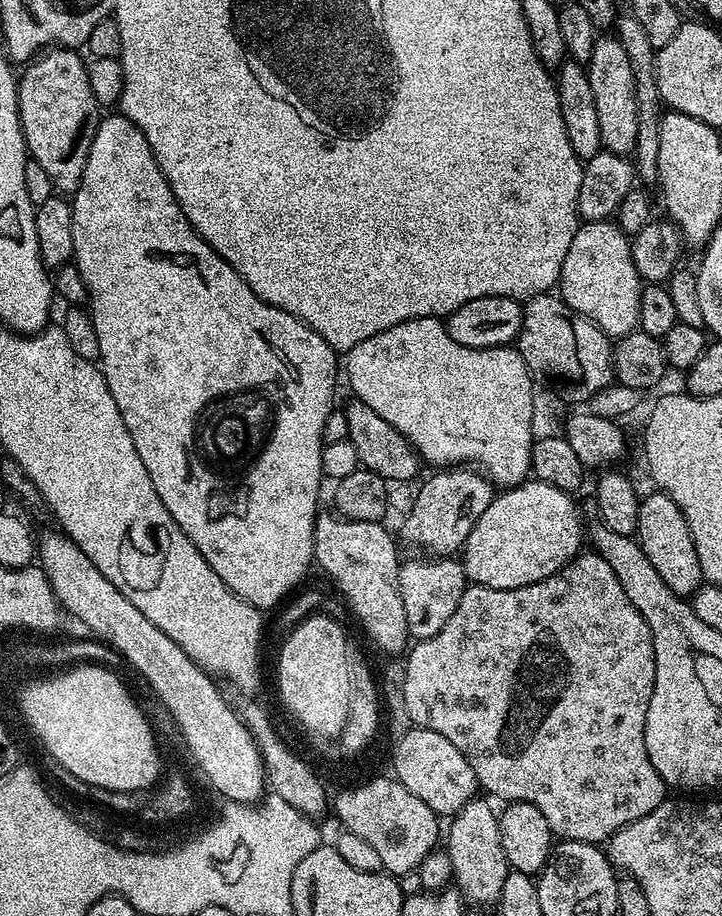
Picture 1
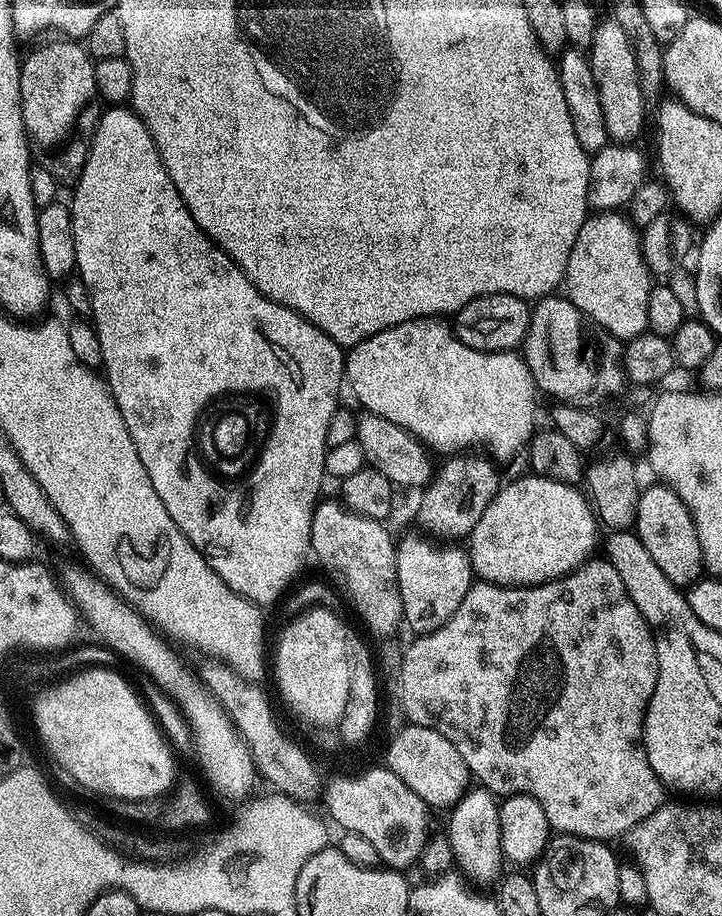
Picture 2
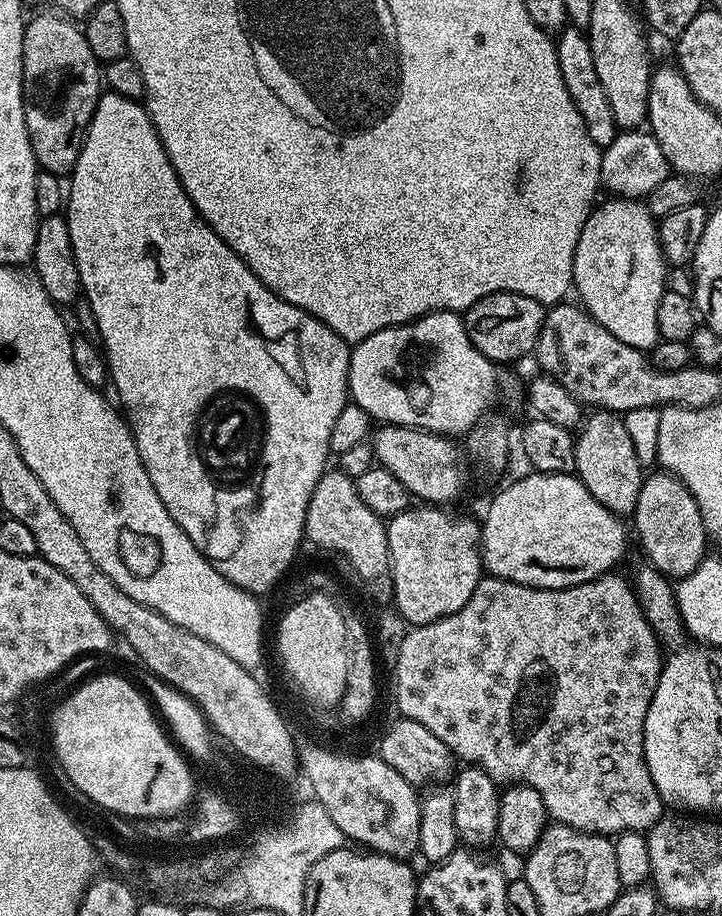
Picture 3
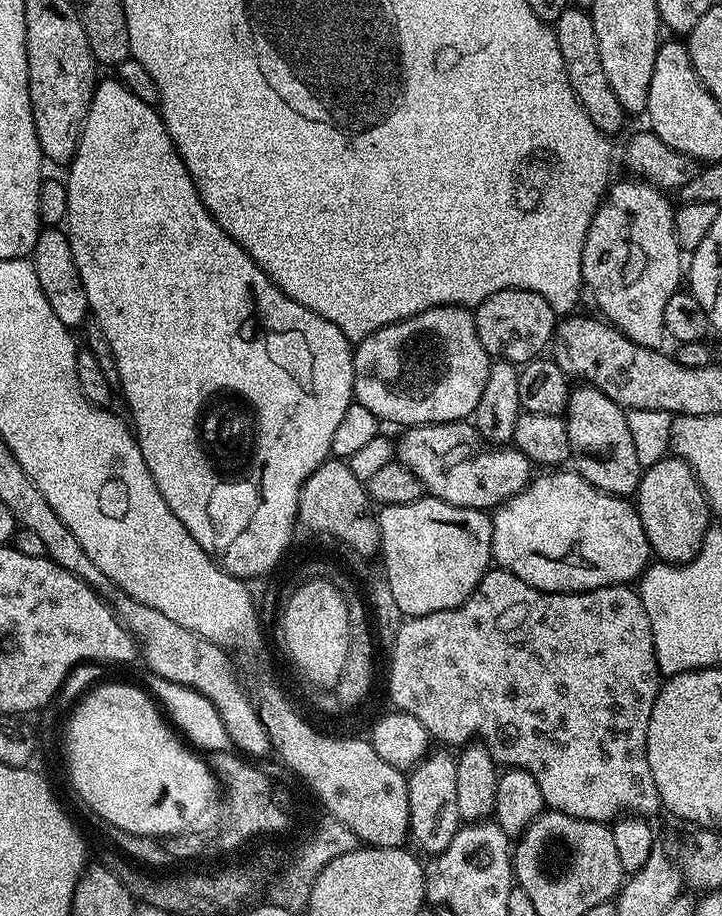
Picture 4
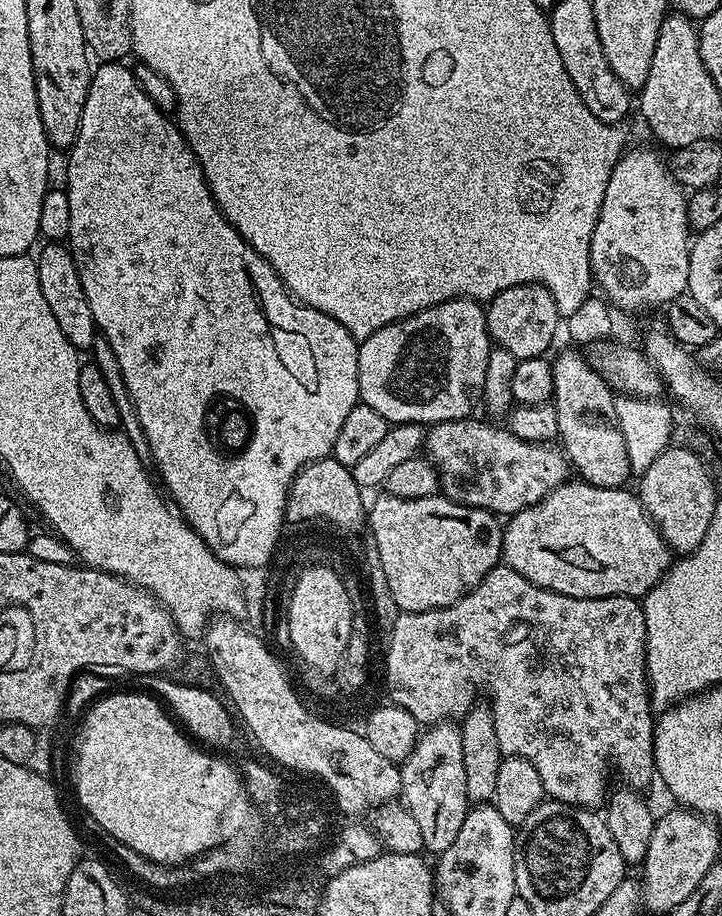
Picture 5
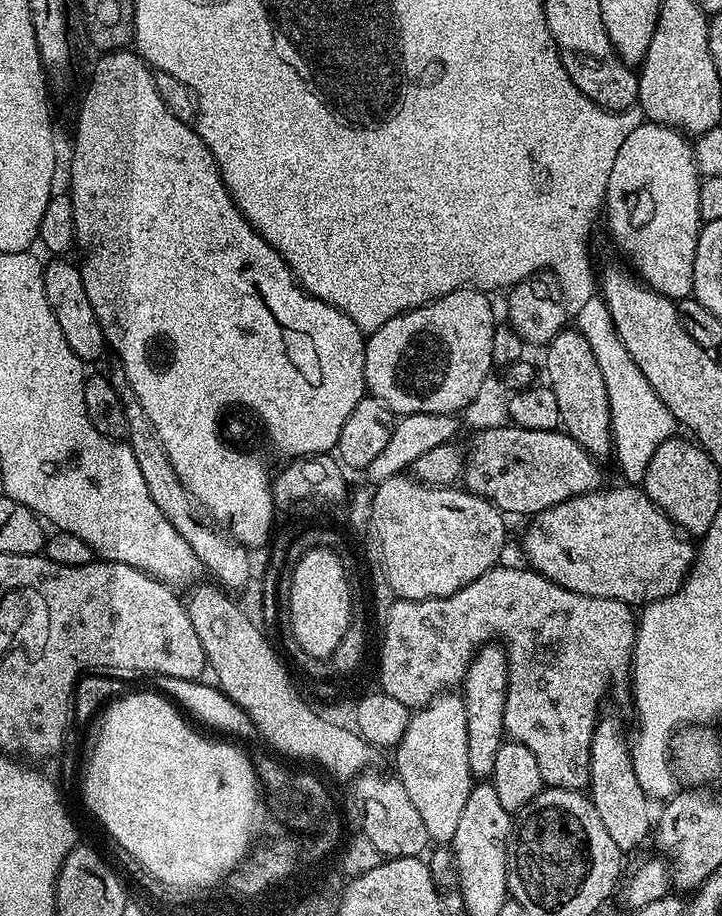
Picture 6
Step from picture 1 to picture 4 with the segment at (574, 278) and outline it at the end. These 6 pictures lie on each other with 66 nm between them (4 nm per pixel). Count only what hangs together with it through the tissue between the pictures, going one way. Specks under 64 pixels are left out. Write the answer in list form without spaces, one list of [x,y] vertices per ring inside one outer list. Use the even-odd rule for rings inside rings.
[[[643,178],[627,179],[617,179],[604,193],[590,230],[586,230],[582,278],[607,323],[638,346],[659,349],[666,340],[662,313],[682,284],[682,249],[674,234],[674,204],[657,185]]]

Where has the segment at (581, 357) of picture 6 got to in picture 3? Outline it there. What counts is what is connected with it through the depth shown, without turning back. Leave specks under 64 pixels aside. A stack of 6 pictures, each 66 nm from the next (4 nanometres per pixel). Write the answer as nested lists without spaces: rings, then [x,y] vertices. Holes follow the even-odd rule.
[[[592,410],[579,425],[576,442],[576,471],[580,481],[610,510],[621,518],[628,518],[638,506],[638,494],[646,479],[646,472],[635,456],[634,443],[626,432],[623,419],[617,413]]]

